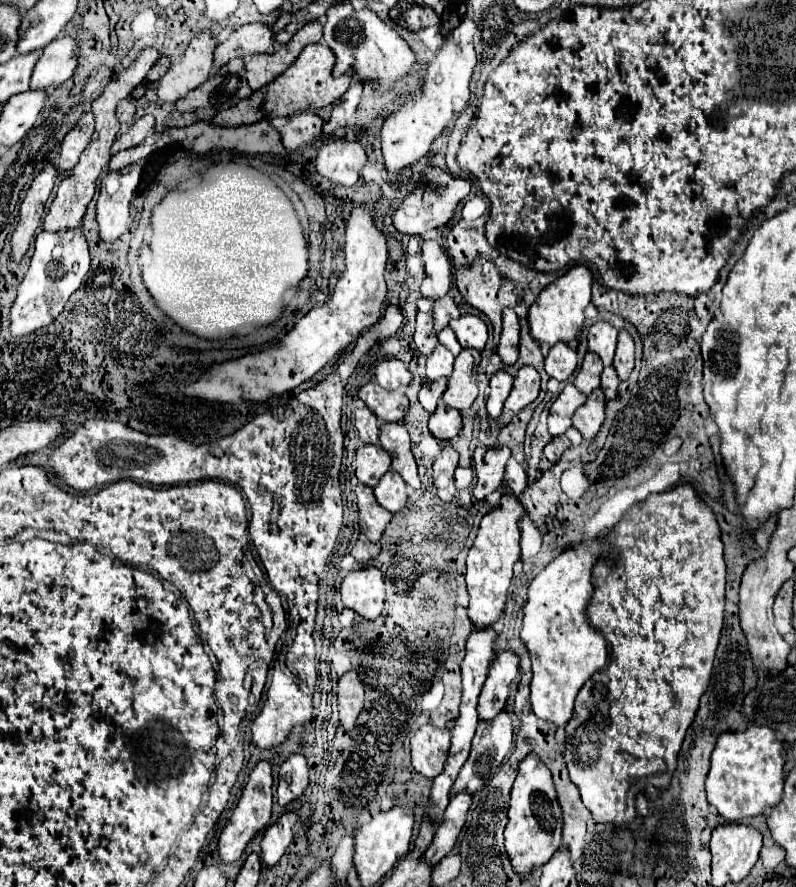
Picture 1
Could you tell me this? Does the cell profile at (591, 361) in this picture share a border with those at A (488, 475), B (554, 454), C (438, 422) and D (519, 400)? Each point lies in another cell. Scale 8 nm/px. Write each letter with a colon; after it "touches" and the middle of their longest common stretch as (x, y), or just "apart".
A: apart
B: apart
C: apart
D: apart

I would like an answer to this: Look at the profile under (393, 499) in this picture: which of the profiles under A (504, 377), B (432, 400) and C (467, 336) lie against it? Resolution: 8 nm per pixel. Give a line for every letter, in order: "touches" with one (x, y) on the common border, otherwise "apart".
A: apart
B: apart
C: apart

